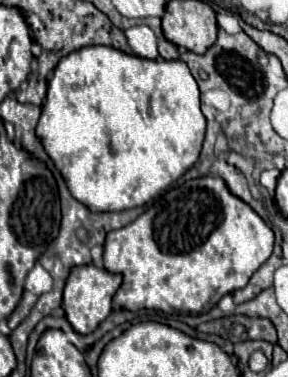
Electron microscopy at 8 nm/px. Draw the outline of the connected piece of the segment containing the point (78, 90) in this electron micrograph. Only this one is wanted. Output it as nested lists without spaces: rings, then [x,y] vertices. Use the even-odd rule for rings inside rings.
[[[91,45],[59,61],[49,81],[37,135],[77,201],[93,213],[125,211],[145,205],[197,161],[205,139],[205,117],[199,109],[199,87],[183,61],[151,61]]]

